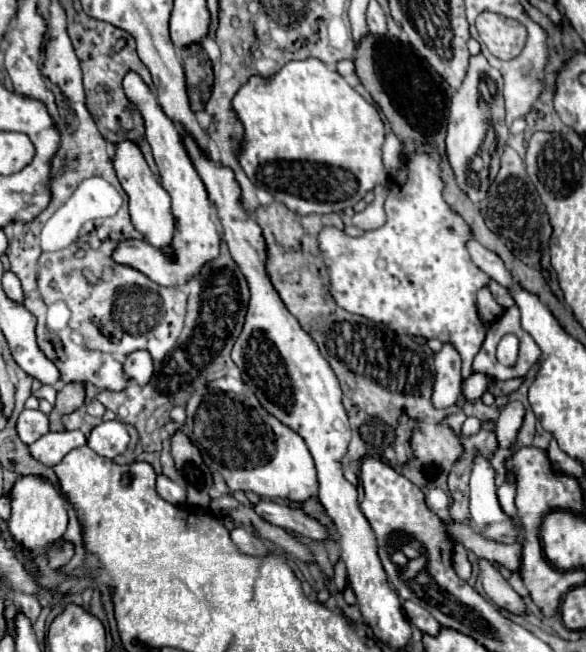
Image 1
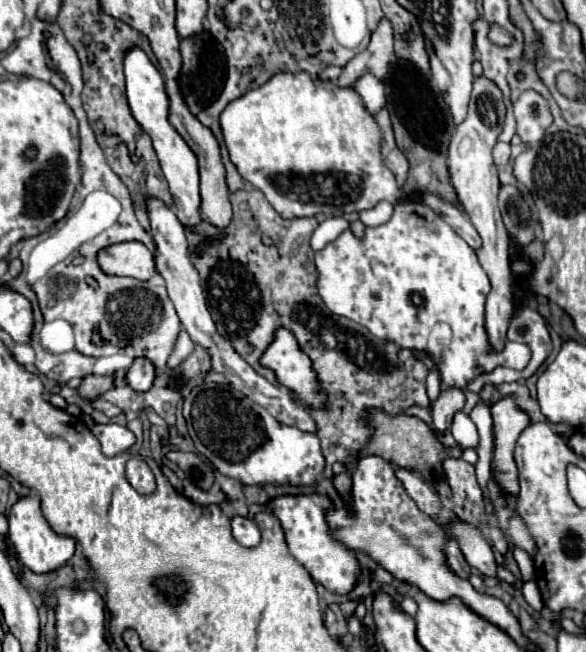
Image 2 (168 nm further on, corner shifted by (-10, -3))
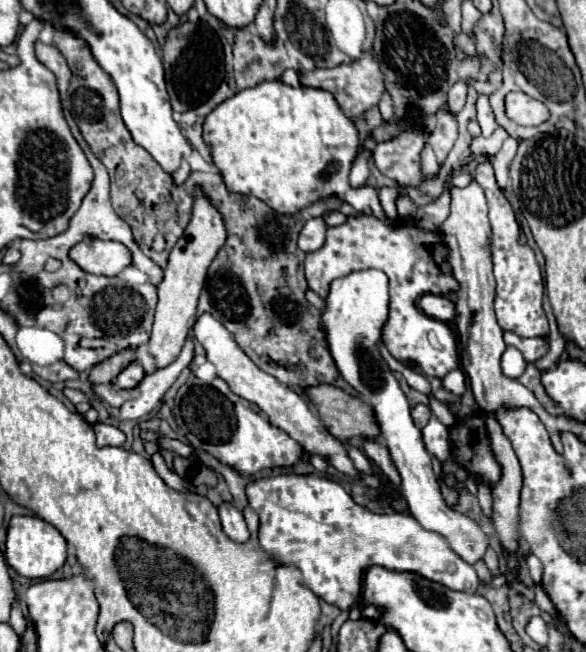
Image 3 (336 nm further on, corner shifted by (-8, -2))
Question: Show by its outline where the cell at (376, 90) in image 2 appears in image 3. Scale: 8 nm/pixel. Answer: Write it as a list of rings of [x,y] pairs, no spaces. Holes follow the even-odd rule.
[[[367,136],[365,140],[365,150],[361,156],[357,156],[357,160],[353,162],[353,168],[351,168],[351,174],[349,174],[349,186],[351,188],[359,188],[367,182],[369,178],[369,164],[367,164],[367,158],[371,156],[371,150],[375,146],[375,140],[371,136]]]

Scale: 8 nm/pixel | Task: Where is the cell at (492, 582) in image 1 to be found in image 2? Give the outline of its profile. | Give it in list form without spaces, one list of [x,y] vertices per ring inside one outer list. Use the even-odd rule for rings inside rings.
[[[455,521],[455,523],[451,523],[449,533],[453,533],[453,537],[457,539],[457,543],[471,567],[475,567],[485,577],[497,577],[497,561],[495,561],[493,549],[483,539],[479,529],[471,527],[469,523]]]

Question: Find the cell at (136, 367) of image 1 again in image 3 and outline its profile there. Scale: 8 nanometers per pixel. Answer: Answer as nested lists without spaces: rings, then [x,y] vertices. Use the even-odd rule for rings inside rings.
[[[133,362],[133,364],[129,364],[117,378],[115,378],[115,386],[117,388],[123,388],[123,390],[129,390],[129,388],[135,388],[141,380],[143,380],[143,376],[145,376],[145,372],[143,372],[143,366],[141,366],[141,362]]]

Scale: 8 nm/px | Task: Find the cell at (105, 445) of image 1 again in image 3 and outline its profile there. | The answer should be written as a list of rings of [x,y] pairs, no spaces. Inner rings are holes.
[[[97,422],[93,428],[95,428],[97,446],[123,446],[123,442],[125,442],[125,434],[123,434],[117,426]]]

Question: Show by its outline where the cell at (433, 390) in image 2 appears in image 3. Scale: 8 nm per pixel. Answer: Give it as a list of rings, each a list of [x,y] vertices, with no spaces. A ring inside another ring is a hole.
[[[415,406],[411,410],[411,414],[413,414],[413,420],[415,420],[415,426],[423,428],[431,418],[431,408],[429,406]]]

